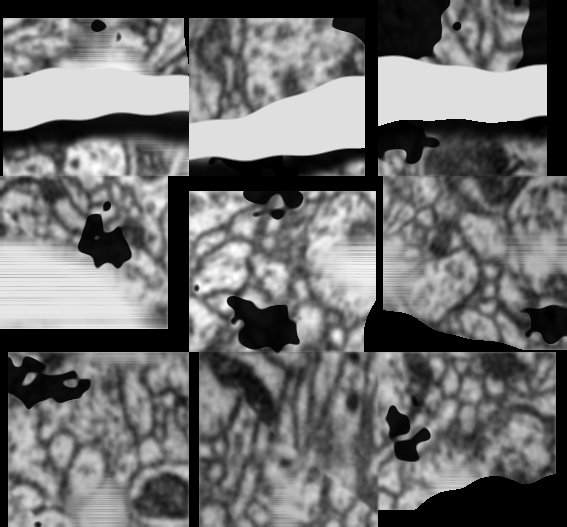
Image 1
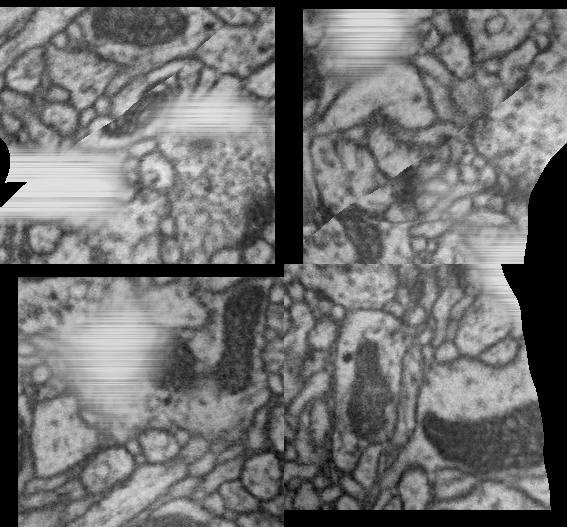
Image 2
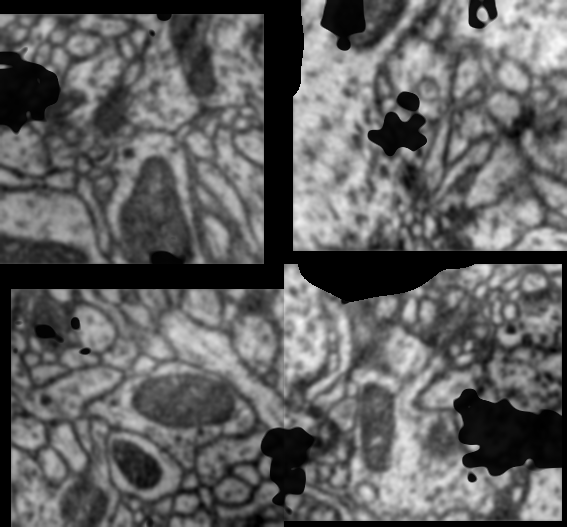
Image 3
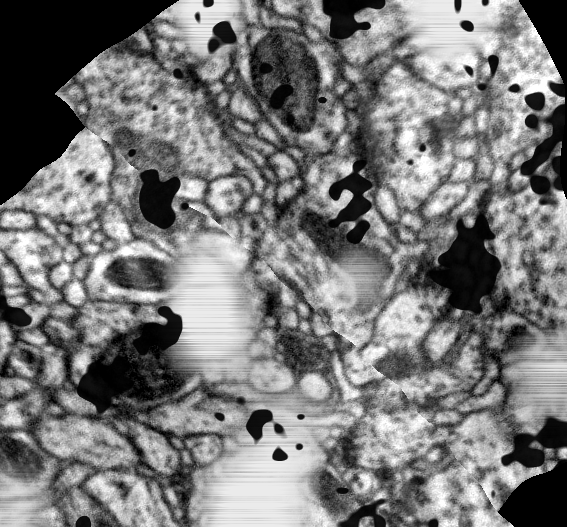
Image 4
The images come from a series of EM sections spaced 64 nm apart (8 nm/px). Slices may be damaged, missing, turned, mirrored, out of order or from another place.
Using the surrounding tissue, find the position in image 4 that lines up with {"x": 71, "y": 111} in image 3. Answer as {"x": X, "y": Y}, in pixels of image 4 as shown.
{"x": 420, "y": 130}

